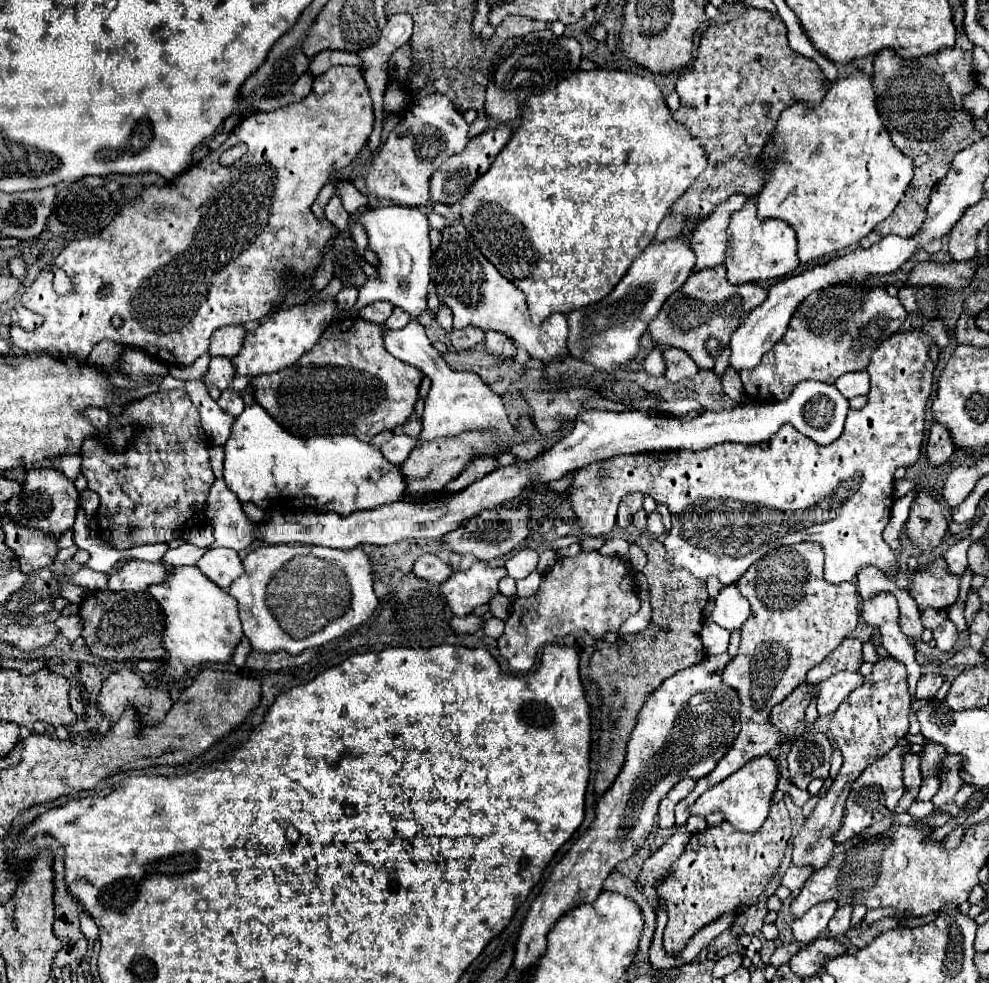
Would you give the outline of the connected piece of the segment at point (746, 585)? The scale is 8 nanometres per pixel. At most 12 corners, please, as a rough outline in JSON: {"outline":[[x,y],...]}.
{"outline":[[815,542],[771,550],[737,588],[751,616],[723,682],[741,732],[675,808],[781,744],[769,722],[859,622],[857,586]]}

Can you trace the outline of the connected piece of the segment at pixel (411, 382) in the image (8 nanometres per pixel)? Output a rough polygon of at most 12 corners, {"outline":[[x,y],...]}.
{"outline":[[333,322],[249,382],[287,432],[371,442],[409,420],[421,370],[385,324]]}

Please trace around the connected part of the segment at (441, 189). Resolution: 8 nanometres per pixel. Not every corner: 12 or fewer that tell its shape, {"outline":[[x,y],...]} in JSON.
{"outline":[[509,124],[471,138],[431,176],[431,200],[457,204],[511,138]]}

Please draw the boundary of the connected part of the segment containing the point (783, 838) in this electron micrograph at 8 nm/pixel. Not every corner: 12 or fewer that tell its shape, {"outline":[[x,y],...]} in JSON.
{"outline":[[785,802],[755,834],[693,834],[655,886],[663,948],[757,904],[789,838]]}

